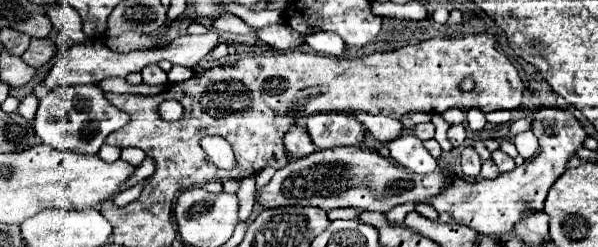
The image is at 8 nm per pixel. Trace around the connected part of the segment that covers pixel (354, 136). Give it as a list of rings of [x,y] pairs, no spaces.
[[[322,115],[308,119],[308,133],[312,137],[312,143],[318,149],[332,149],[332,147],[344,147],[344,145],[362,145],[366,139],[364,125],[354,119],[346,119],[342,123],[330,125],[326,131],[322,129]]]

